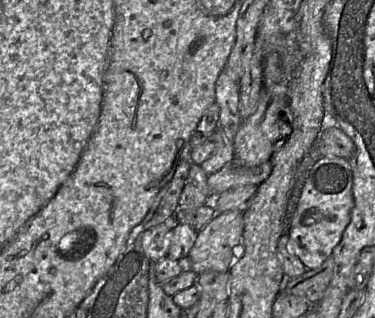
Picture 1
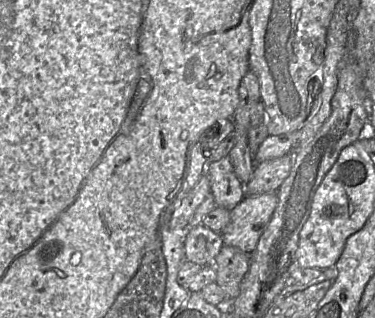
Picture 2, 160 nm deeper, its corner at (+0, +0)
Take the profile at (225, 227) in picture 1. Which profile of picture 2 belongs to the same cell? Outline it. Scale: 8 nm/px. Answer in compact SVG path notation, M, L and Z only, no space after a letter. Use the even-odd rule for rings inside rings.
M276 192L246 197L230 210L230 222L221 232L223 244L252 254L278 203Z

